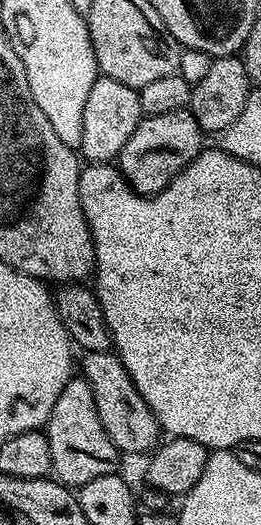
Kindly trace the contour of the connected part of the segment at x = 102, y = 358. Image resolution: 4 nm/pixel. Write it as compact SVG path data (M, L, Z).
M89 351L83 358L82 377L94 389L94 405L98 405L98 417L102 417L102 429L106 429L110 441L125 456L151 452L162 432L154 413L150 413L150 405L134 389L134 381L130 381L130 373L126 373L126 365L122 365L119 355L112 351Z

